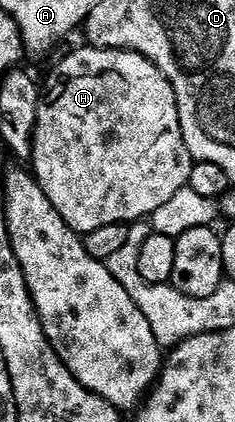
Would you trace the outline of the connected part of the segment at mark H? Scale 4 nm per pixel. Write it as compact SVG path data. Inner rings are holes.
M83 46L70 52L42 83L30 160L30 170L42 185L42 193L50 197L50 205L81 236L102 229L102 225L147 220L154 209L188 186L194 162L182 137L176 94L164 74L133 51Z

